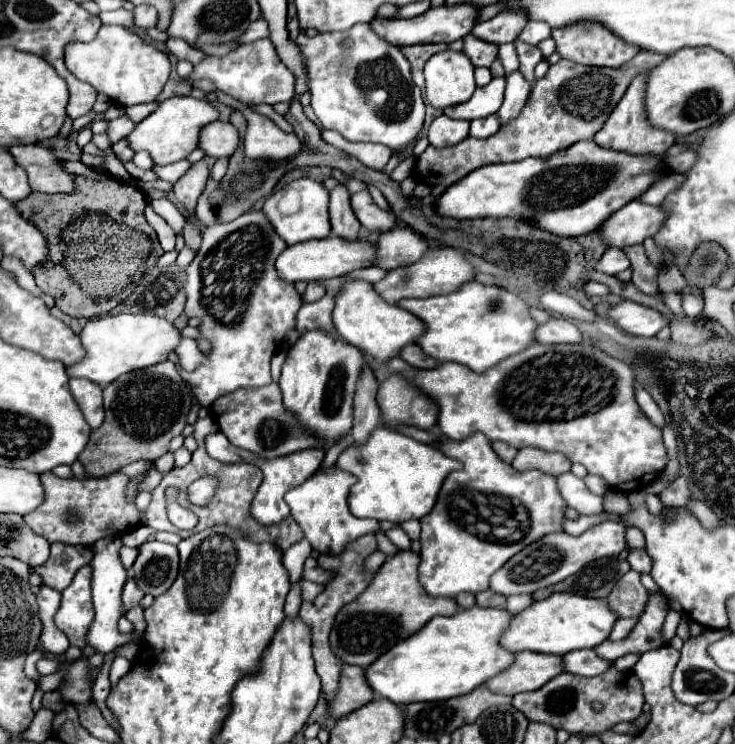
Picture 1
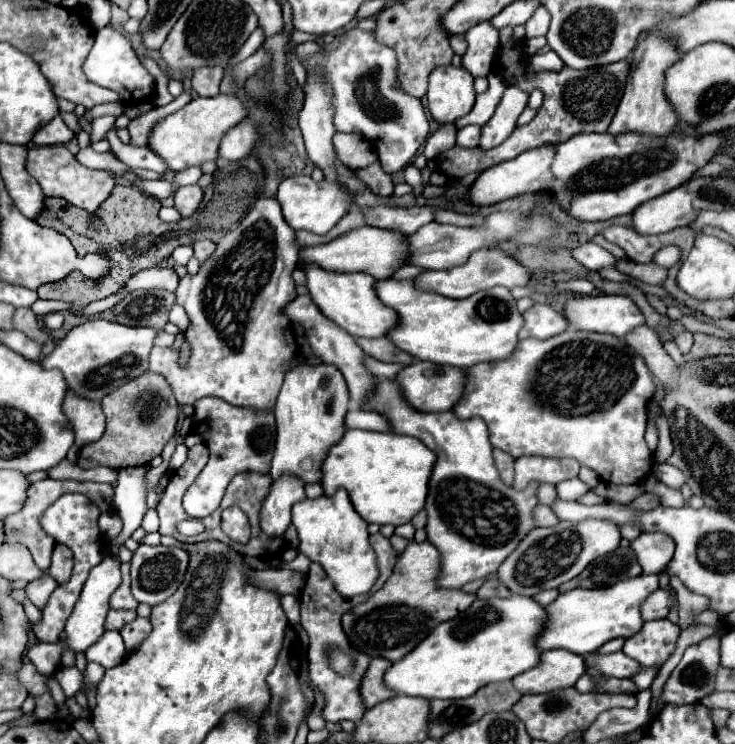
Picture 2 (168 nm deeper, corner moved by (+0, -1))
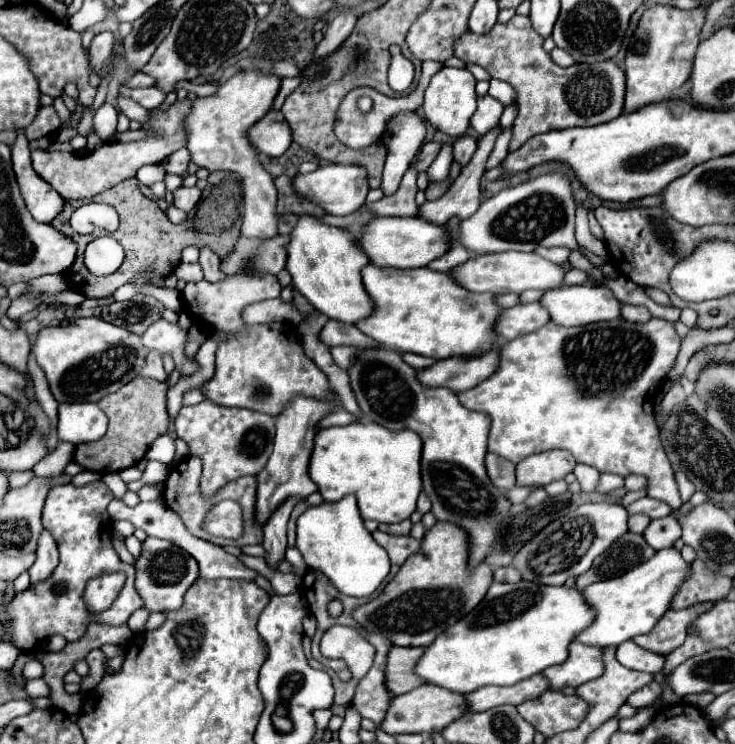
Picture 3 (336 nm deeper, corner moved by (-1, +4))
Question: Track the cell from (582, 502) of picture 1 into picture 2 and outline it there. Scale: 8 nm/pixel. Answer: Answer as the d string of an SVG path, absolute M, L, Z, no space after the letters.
M578 477L570 478L566 482L560 482L556 486L556 492L562 500L578 500L580 496L584 496L590 488L580 480Z

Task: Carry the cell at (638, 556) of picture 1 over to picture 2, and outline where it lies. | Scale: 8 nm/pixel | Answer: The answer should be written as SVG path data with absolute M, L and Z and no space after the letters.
M640 534L630 546L642 566L642 574L660 574L674 554L674 542L666 534Z

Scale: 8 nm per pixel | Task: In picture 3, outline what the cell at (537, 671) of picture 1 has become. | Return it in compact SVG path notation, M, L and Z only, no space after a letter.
M573 641L569 647L569 657L561 665L553 665L543 671L553 689L579 687L591 679L603 675L603 649L593 645L583 645Z

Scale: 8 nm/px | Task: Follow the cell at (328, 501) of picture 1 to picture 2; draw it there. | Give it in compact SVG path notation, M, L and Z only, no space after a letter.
M338 488L332 496L322 494L318 498L304 498L300 504L294 504L292 524L296 526L300 536L298 550L328 572L328 578L334 582L340 594L356 596L372 588L378 578L378 570L374 550L368 544L368 524L352 508L346 490Z

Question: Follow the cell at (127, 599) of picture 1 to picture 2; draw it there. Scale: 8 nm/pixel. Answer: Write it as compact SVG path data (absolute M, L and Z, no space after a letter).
M110 610L106 618L106 630L120 630L124 624L136 618L134 610Z

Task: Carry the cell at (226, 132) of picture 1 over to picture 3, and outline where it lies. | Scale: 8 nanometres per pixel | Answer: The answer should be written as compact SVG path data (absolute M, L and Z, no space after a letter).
M273 109L249 129L249 139L259 149L259 153L269 157L281 157L293 143L289 123L285 123L281 111L275 113Z

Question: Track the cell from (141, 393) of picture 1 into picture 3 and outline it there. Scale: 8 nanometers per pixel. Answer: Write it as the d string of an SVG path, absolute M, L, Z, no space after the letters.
M137 377L121 387L117 393L105 395L99 401L99 407L109 417L109 429L99 441L77 445L73 461L79 463L83 469L95 473L117 473L137 465L135 461L141 461L145 457L147 447L167 431L169 415L165 409L165 395L167 385L147 377Z

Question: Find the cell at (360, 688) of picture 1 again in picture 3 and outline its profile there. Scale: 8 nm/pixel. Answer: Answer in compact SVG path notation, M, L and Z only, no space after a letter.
M391 647L387 657L387 687L393 695L407 693L421 685L421 679L413 675L413 667L417 665L417 659L423 655L425 647Z

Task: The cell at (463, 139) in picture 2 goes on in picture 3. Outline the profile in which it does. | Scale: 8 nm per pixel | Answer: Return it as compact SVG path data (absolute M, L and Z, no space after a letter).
M463 135L463 137L459 137L459 139L453 143L453 157L455 157L455 161L457 161L461 167L465 167L465 165L469 163L469 159L473 157L475 149L477 149L475 139L469 137L469 135Z

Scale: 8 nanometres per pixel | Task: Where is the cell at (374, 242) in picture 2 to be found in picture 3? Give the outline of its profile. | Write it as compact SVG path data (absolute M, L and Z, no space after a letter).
M377 217L367 225L365 233L361 233L357 241L373 263L399 269L425 267L449 251L449 233L445 231L445 225L429 223L421 217Z

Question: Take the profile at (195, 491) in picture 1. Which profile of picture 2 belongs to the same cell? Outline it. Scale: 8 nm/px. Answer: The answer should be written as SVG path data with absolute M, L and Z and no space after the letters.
M202 398L194 404L192 432L204 438L210 460L184 494L184 510L192 518L204 518L212 514L226 492L228 482L238 472L268 472L276 444L276 420L274 410L256 410L244 406L232 406L218 398Z

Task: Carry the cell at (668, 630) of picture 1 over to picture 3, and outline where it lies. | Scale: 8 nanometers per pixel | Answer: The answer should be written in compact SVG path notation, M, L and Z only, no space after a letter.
M667 547L665 551L657 551L653 559L641 563L621 577L593 583L583 591L583 597L597 609L597 619L591 627L577 635L577 641L591 643L595 647L609 647L649 633L655 623L671 609L671 601L689 573L691 565L683 561L681 553L675 547Z

